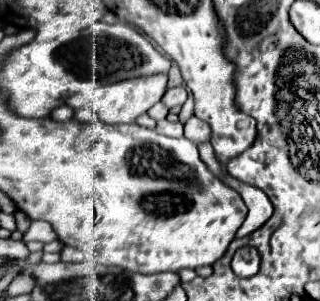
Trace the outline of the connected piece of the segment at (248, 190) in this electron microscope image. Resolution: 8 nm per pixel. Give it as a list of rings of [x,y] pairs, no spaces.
[[[225,171],[225,174],[222,177],[222,181],[229,187],[237,190],[237,192],[241,194],[245,205],[249,208],[247,218],[245,218],[245,222],[241,224],[241,228],[237,230],[235,238],[247,236],[247,234],[255,232],[257,228],[261,228],[261,226],[269,220],[269,216],[273,214],[273,206],[271,206],[271,202],[267,198],[267,195],[263,194],[259,188],[249,186],[248,184],[233,178],[227,171]]]

